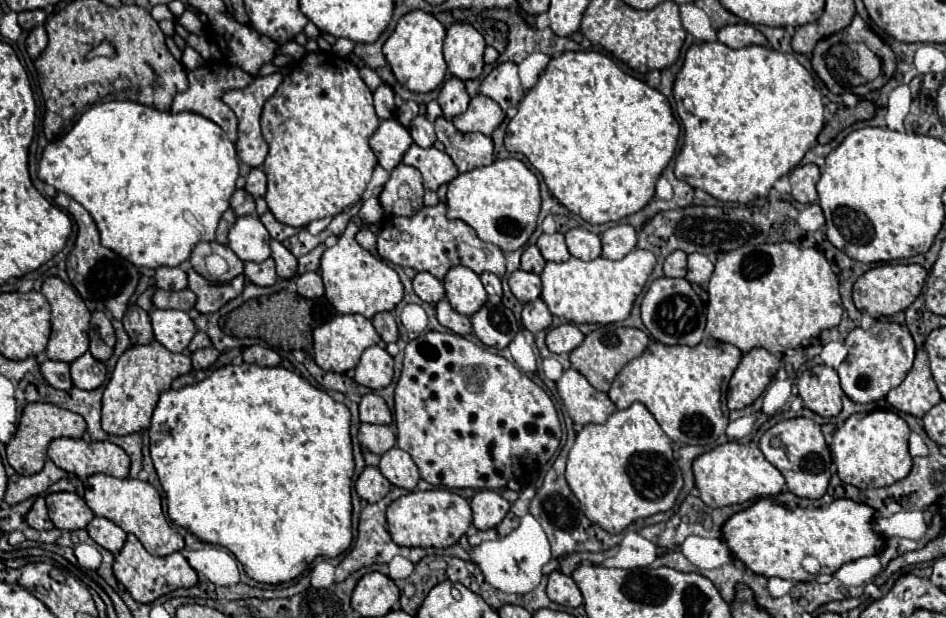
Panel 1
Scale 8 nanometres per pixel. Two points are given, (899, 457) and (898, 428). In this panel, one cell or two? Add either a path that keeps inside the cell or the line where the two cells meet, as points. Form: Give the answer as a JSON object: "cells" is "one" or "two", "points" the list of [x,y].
{"cells":"one","points":[[900,456]]}

